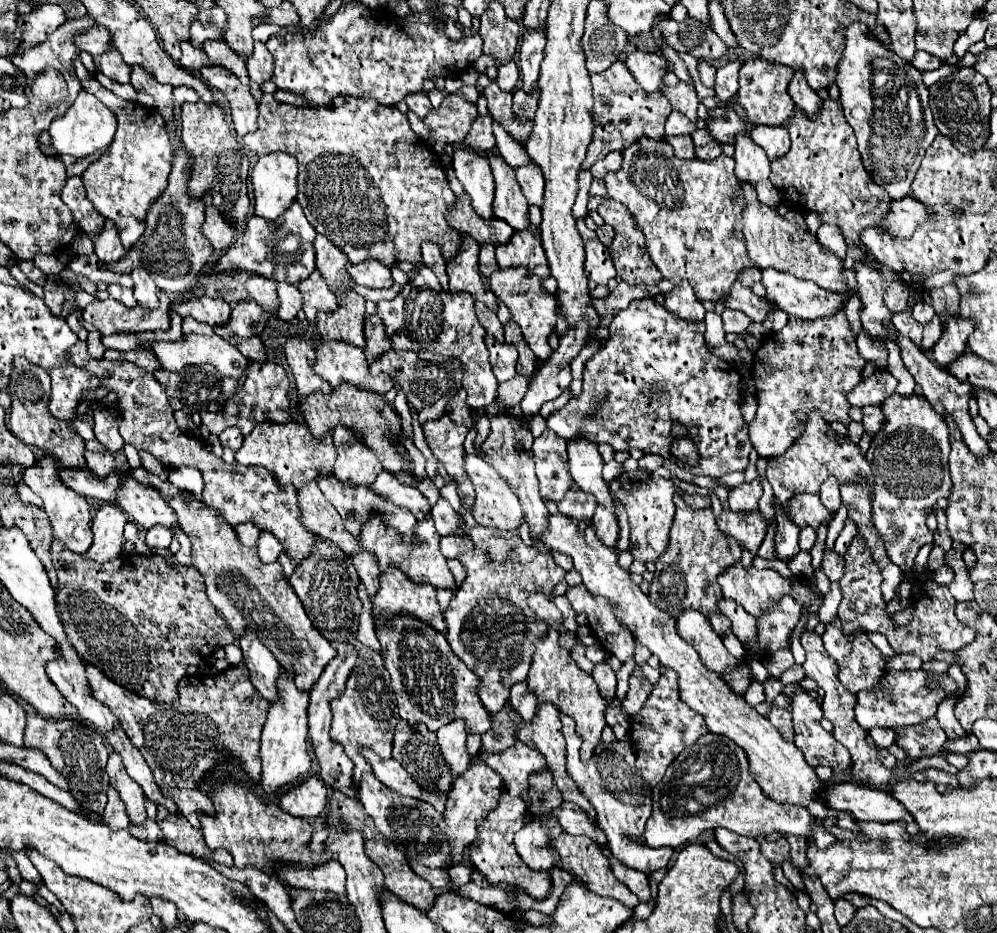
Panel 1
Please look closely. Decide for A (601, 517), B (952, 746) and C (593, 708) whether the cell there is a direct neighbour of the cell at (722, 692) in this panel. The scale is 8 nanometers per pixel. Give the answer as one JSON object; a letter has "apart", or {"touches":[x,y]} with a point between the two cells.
{"A":{"touches":[598,536]},"B":"apart","C":"apart"}

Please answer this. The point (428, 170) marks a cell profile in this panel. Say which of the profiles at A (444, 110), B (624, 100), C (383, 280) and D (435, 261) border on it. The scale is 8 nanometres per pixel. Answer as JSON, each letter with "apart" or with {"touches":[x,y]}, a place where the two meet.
{"A":{"touches":[430,148]},"B":"apart","C":{"touches":[371,258]},"D":{"touches":[433,242]}}

